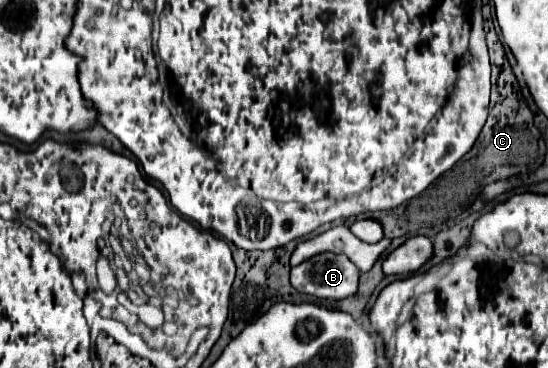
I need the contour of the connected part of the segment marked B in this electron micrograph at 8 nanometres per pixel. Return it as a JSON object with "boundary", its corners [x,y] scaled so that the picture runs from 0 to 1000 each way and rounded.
{"boundary":[[[611,688],[575,693],[531,731],[531,774],[582,813],[630,813],[648,802],[655,731],[630,698]]]}

